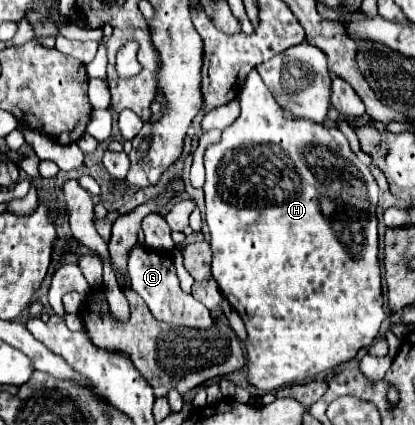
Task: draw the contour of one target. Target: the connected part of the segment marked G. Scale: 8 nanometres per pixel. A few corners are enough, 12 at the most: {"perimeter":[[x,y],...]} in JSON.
{"perimeter":[[135,246],[131,290],[167,324],[209,328],[209,310],[179,288],[173,260]]}

